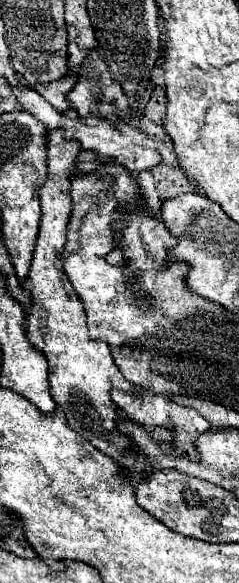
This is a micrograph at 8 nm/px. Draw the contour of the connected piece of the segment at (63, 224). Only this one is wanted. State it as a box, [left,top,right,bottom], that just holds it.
[24,129,140,465]

